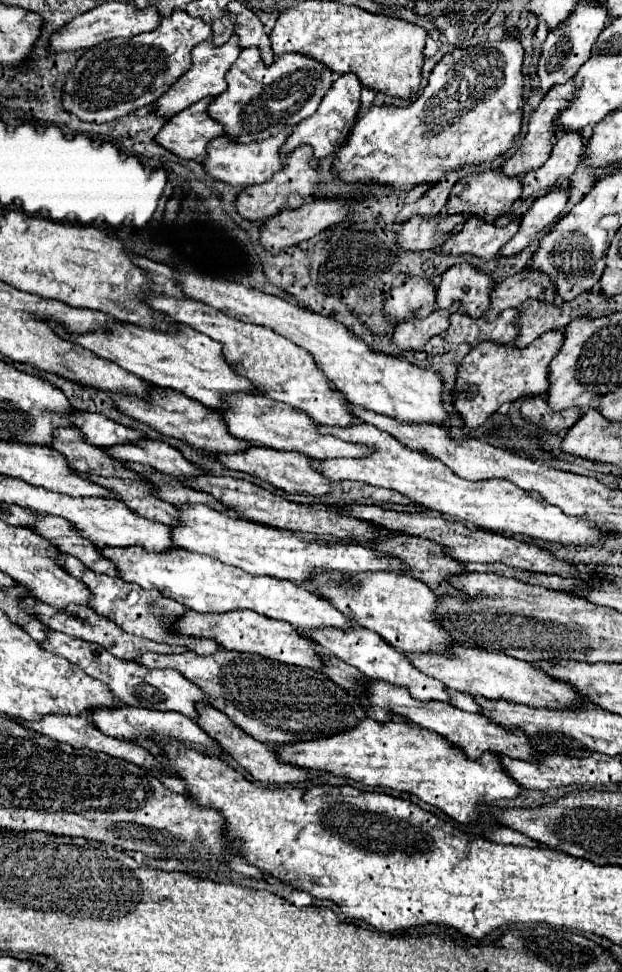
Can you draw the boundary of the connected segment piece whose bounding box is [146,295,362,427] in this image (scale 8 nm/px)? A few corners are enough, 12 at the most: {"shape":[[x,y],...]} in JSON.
{"shape":[[206,303],[152,309],[224,345],[268,397],[322,425],[362,423],[300,345]]}

